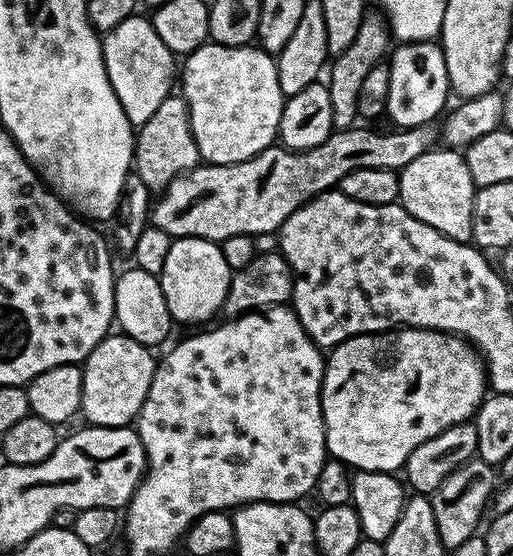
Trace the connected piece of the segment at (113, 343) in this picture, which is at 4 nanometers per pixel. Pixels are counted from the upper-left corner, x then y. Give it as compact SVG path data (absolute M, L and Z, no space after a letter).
M109 334L104 337L88 357L82 361L82 398L80 412L85 416L89 425L98 428L127 428L140 415L142 402L150 390L150 382L156 373L157 357L152 357L153 349L147 344L139 344L134 338L123 334Z

